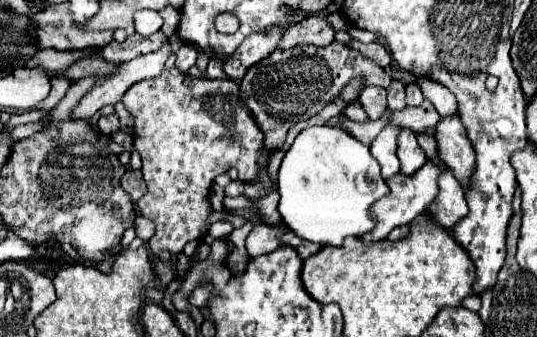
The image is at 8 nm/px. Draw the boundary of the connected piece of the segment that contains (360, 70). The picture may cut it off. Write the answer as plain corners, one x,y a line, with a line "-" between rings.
336,40
324,48
308,44
296,46
292,50
274,50
268,58
254,64
242,78
240,92
260,130
266,134
266,150
270,150
268,154
272,156
282,148
288,130
298,120
316,116
332,98
340,94
350,78
362,74
366,74
368,86
388,88
392,82
392,78
380,66
370,62
362,52

